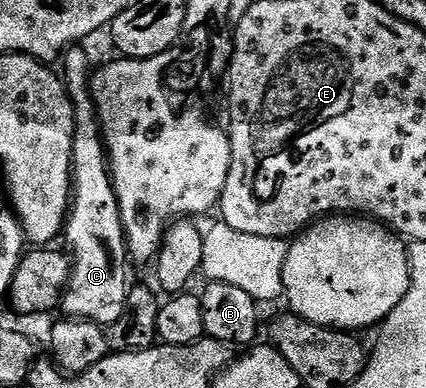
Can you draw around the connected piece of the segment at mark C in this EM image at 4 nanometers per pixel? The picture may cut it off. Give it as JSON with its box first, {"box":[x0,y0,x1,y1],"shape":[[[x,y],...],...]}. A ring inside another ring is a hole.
{"box":[62,46,130,326],"shape":[[[73,46],[63,53],[64,72],[62,79],[64,89],[68,92],[70,102],[74,106],[74,150],[72,151],[72,202],[68,219],[62,233],[68,239],[67,251],[70,253],[72,273],[68,286],[64,289],[62,312],[65,317],[74,320],[89,320],[101,326],[118,322],[122,318],[122,310],[126,306],[126,298],[130,281],[128,281],[128,242],[124,238],[122,214],[118,206],[116,191],[112,185],[112,174],[108,166],[108,147],[104,144],[104,131],[100,128],[100,118],[92,103],[92,74],[94,63],[83,52],[83,47]]]}

